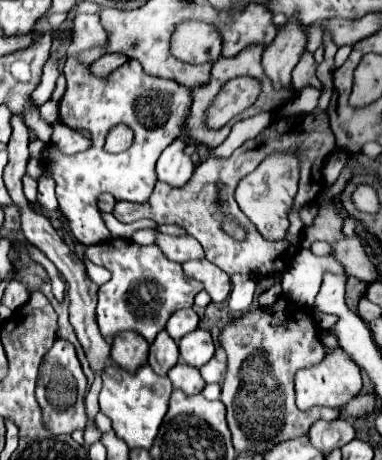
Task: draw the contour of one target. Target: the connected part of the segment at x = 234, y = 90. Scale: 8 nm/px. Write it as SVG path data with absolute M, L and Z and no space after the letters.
M244 76L226 82L206 112L206 128L210 130L222 128L242 110L252 106L258 96L260 96L260 82L256 82L256 78Z

